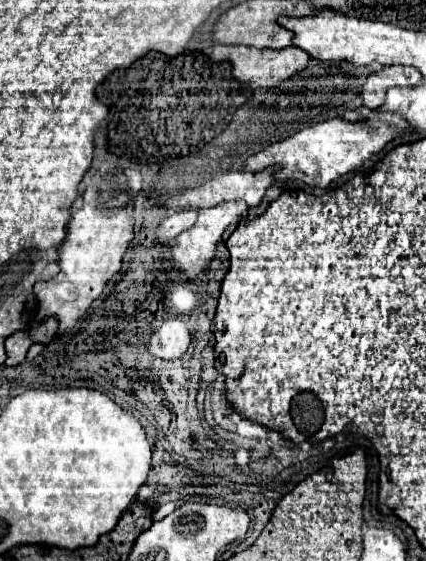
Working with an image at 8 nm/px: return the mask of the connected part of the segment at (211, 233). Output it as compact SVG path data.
M223 202L223 204L219 204L219 206L199 210L199 218L197 218L195 226L189 228L189 230L185 230L185 232L181 232L181 234L175 238L175 244L173 244L173 248L171 248L173 260L175 260L175 264L181 268L181 272L185 272L189 278L193 278L193 276L197 276L199 272L203 272L203 270L209 266L209 262L213 260L213 256L215 256L215 246L217 246L219 238L223 236L225 228L227 228L233 220L237 220L239 216L243 216L247 210L249 210L249 206L247 206L245 202Z

